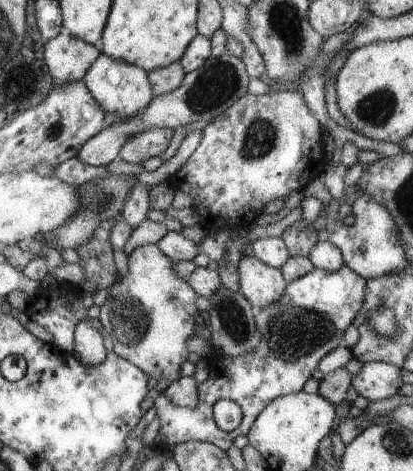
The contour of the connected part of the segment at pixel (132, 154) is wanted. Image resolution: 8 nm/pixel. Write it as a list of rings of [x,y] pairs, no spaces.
[[[168,128],[151,129],[135,135],[135,138],[130,138],[120,150],[119,159],[128,163],[143,164],[147,159],[165,152],[173,135],[174,131]]]

